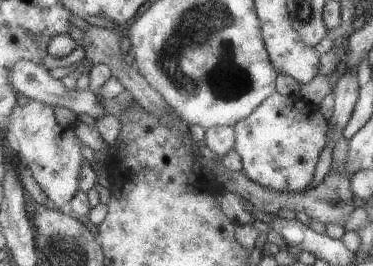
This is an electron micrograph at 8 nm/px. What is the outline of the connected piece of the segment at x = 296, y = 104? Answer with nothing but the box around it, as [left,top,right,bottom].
[233,91,327,193]

